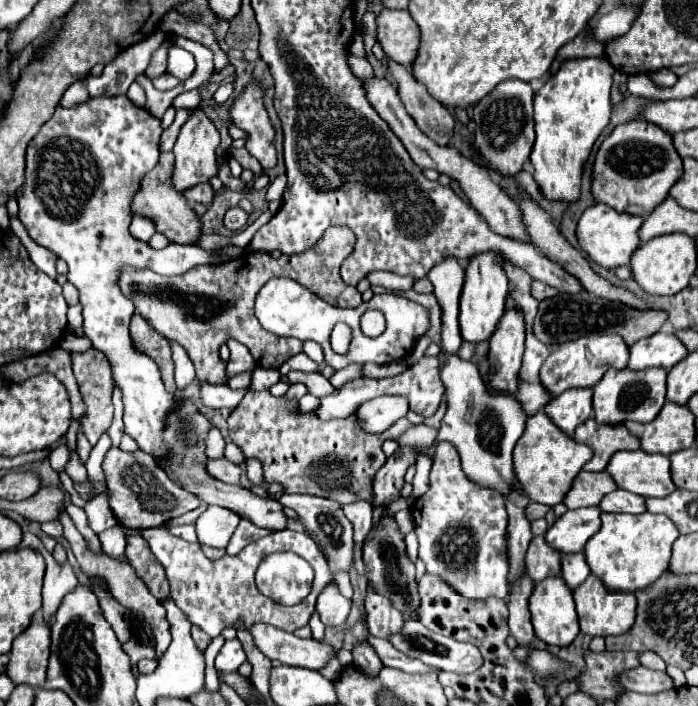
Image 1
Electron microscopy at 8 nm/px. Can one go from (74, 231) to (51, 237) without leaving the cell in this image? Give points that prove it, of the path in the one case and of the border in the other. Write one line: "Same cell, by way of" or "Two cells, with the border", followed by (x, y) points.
Same cell, by way of (52, 234)

